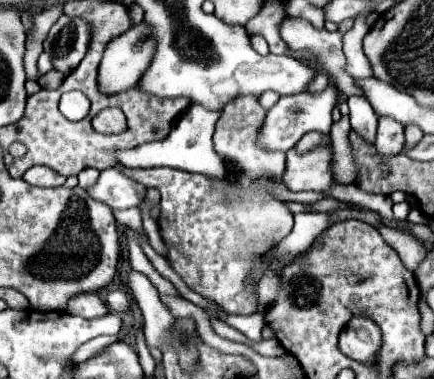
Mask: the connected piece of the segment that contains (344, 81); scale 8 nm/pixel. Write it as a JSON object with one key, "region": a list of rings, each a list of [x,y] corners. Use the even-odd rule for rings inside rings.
{"region":[[[284,17],[278,25],[278,31],[280,31],[280,37],[288,43],[290,49],[294,51],[306,51],[310,53],[308,61],[312,61],[318,69],[322,69],[324,73],[328,73],[330,81],[334,83],[334,87],[344,93],[346,97],[352,97],[352,95],[358,95],[358,97],[364,97],[362,89],[356,85],[356,79],[352,79],[346,71],[344,71],[344,65],[346,65],[346,57],[342,53],[342,33],[336,31],[336,33],[330,33],[326,29],[316,29],[312,27],[310,21],[306,19],[300,19],[300,17]]]}

